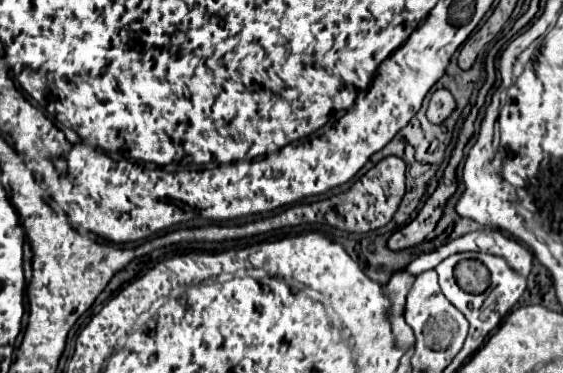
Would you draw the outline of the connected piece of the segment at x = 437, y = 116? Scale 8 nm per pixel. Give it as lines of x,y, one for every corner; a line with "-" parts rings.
445,88
438,89
431,95
429,109
427,109
427,119
431,123
441,123
449,117
449,113
453,109
455,109
453,95

